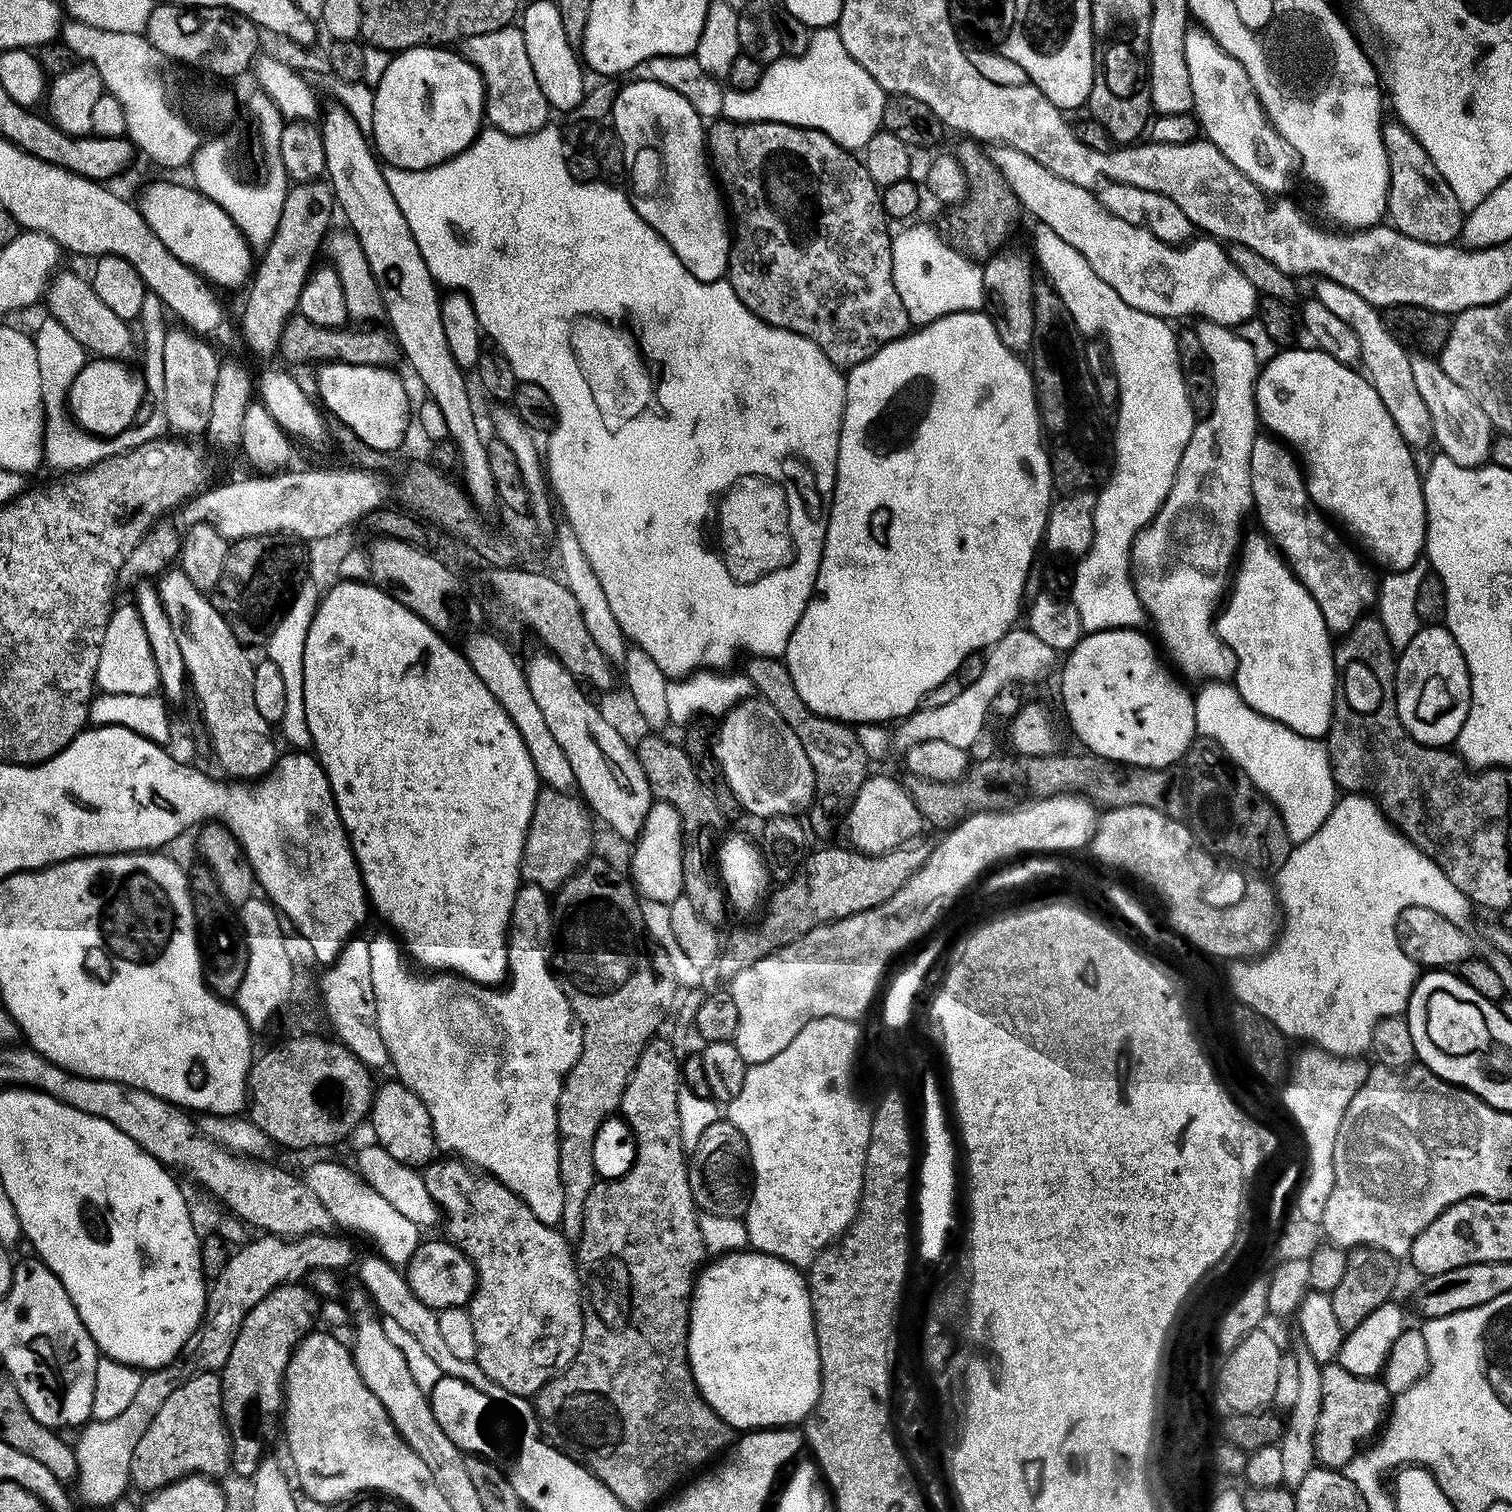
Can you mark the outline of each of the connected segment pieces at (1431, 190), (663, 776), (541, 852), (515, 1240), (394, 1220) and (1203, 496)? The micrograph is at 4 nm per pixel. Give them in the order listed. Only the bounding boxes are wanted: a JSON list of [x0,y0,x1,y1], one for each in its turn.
[[1381,121,1464,245],[634,736,719,831],[523,790,593,890],[422,1159,584,1398],[306,1164,422,1266],[1130,456,1253,682]]

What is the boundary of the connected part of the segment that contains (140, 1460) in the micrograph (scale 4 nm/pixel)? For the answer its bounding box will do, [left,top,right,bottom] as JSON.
[130,1372,232,1490]

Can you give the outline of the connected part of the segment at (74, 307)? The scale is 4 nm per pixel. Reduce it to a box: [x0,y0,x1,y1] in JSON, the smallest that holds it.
[46,274,132,359]

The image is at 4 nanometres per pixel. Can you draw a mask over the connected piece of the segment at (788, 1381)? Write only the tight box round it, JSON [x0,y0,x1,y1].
[688,1250,820,1430]

